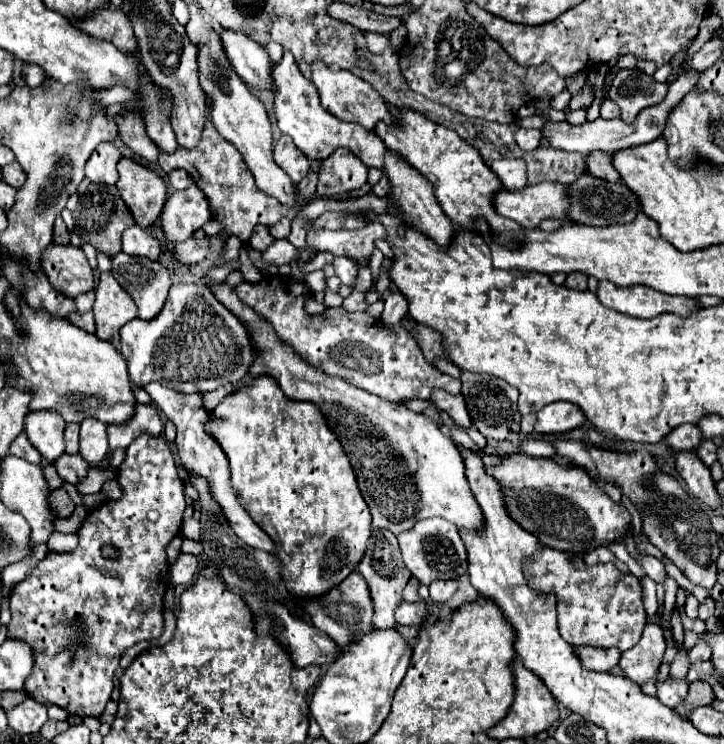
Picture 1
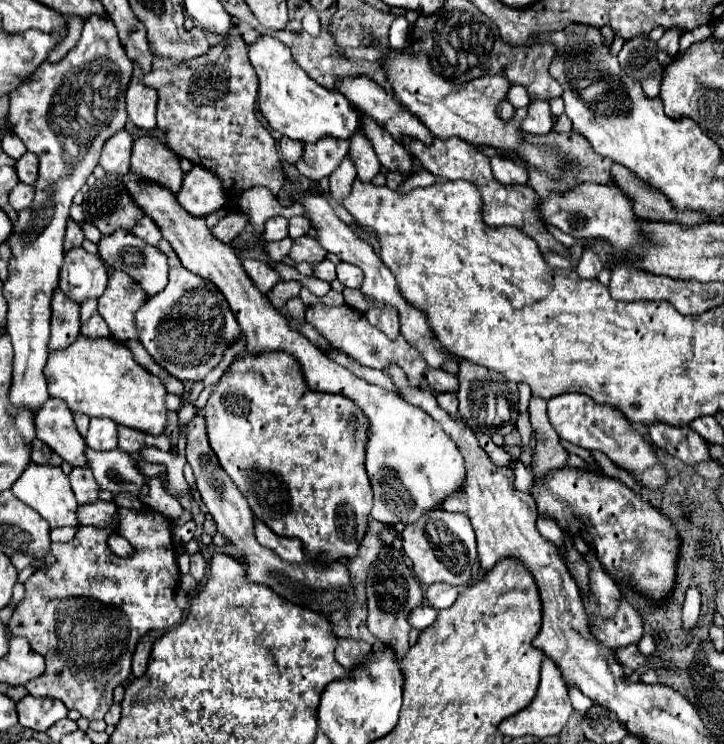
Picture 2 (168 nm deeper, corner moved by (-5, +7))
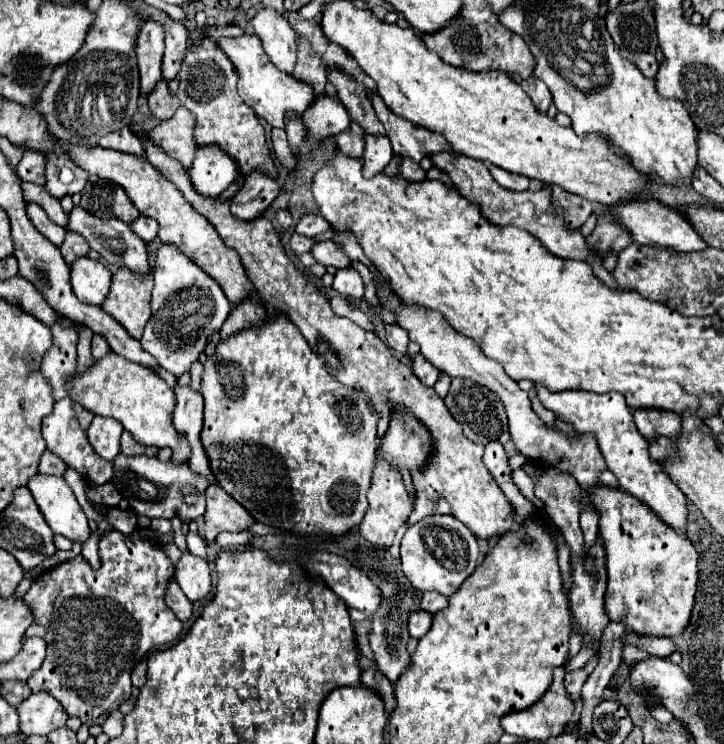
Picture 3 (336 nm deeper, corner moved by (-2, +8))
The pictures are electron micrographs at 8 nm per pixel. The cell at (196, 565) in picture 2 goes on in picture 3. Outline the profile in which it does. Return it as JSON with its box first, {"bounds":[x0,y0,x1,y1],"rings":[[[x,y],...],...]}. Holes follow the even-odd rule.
{"bounds":[170,517,212,602],"rings":[[[176,517],[170,520],[174,529],[174,543],[182,550],[182,560],[176,566],[176,580],[180,584],[180,588],[184,590],[184,594],[192,600],[192,602],[200,602],[204,600],[210,590],[212,590],[212,576],[210,576],[210,568],[208,562],[202,558],[192,556],[186,547],[186,537],[181,531],[182,521]]]}

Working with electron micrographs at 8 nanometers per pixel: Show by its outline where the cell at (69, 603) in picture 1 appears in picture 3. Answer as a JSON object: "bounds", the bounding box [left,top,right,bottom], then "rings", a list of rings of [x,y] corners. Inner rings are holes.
{"bounds":[24,530,182,726],"rings":[[[112,530],[112,532],[104,534],[102,540],[100,540],[100,564],[102,564],[102,566],[100,566],[98,570],[94,570],[94,568],[78,554],[78,556],[74,556],[72,560],[66,560],[66,562],[62,562],[62,564],[58,564],[58,566],[52,566],[52,568],[44,570],[42,574],[38,574],[36,580],[32,582],[30,590],[28,590],[26,596],[24,596],[26,604],[28,604],[28,606],[32,608],[32,612],[34,612],[34,622],[32,622],[32,626],[26,630],[26,636],[38,636],[38,638],[46,640],[46,644],[48,644],[46,658],[44,658],[40,670],[36,670],[36,674],[32,674],[32,678],[28,680],[28,686],[32,688],[32,692],[44,690],[44,692],[52,694],[52,696],[64,706],[64,710],[68,712],[68,716],[78,716],[78,718],[82,720],[82,724],[88,724],[88,726],[92,726],[92,724],[102,724],[110,712],[118,710],[118,706],[120,706],[124,700],[128,700],[128,698],[132,696],[130,672],[134,670],[134,666],[136,666],[142,658],[146,658],[146,654],[150,654],[150,650],[156,650],[156,648],[160,648],[160,646],[166,646],[166,644],[176,642],[178,636],[180,636],[180,632],[182,632],[182,622],[174,616],[174,612],[172,612],[172,610],[166,606],[166,602],[164,602],[166,584],[168,584],[170,576],[174,576],[174,564],[170,562],[170,558],[166,558],[166,554],[164,554],[152,540],[140,538],[140,532],[120,534],[118,530]]]}

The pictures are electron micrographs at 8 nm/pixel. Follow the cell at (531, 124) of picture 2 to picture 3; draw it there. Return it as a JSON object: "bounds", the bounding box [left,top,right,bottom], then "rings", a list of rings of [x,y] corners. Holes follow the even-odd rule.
{"bounds":[520,76,552,114],"rings":[[[530,76],[530,78],[522,80],[520,86],[522,86],[522,90],[530,96],[530,100],[534,102],[534,106],[536,106],[542,114],[546,114],[548,106],[552,104],[552,96],[550,96],[550,90],[546,88],[546,84],[544,84],[542,80],[538,80],[536,76]]]}

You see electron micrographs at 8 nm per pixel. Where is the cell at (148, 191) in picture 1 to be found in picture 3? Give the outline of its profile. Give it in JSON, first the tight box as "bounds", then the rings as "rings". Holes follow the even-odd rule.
{"bounds":[148,108,198,168],"rings":[[[180,108],[170,120],[160,122],[154,130],[150,130],[148,138],[154,144],[162,146],[168,156],[180,160],[184,168],[190,168],[192,158],[198,150],[196,142],[192,142],[192,130],[194,130],[192,112]]]}

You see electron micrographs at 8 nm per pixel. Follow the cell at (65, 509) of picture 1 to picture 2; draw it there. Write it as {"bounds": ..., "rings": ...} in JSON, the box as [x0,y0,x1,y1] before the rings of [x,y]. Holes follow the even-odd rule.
{"bounds":[69,467,99,505],"rings":[[[73,467],[73,471],[69,473],[69,481],[71,481],[71,489],[79,505],[97,501],[99,485],[95,483],[93,473],[87,467]]]}

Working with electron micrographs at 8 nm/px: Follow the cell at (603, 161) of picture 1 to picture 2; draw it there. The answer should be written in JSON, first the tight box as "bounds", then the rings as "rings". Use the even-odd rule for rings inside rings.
{"bounds":[611,163,707,225],"rings":[[[613,163],[611,165],[611,177],[615,181],[615,185],[631,199],[631,203],[635,203],[635,213],[643,219],[649,221],[675,221],[675,223],[683,223],[683,225],[695,225],[695,223],[703,223],[707,221],[703,217],[703,213],[691,213],[691,211],[675,211],[671,207],[671,203],[659,193],[655,191],[651,185],[639,181],[627,167]]]}

